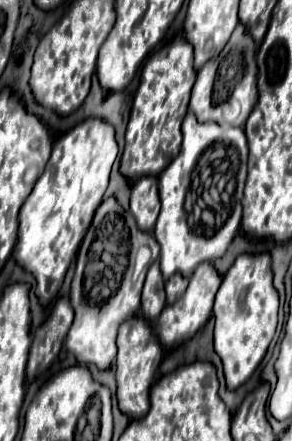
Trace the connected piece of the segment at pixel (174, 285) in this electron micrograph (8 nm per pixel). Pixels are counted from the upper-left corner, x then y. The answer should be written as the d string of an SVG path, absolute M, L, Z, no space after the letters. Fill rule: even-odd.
M172 275L172 279L166 281L166 297L168 303L174 303L188 287L188 279L184 279L184 275Z

